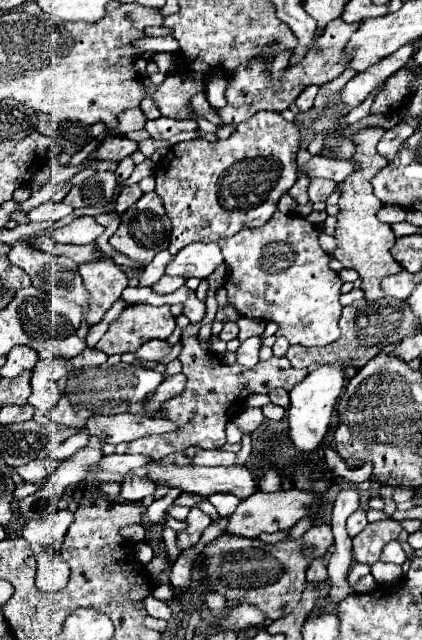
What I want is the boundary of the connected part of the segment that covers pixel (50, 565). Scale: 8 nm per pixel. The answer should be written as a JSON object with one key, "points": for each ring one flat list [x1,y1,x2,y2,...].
{"points":[[60,509,60,511,54,511,52,515,48,517,42,517,42,519,34,519,34,521,28,521,20,535,32,545,32,551,36,555,36,561,38,561,38,571,36,571,36,585,40,591,62,591,66,585,68,585,68,579,70,579,70,567,60,559,60,547,62,547,62,541,64,541,64,535,70,527,74,519,74,513,70,513,68,509]]}

